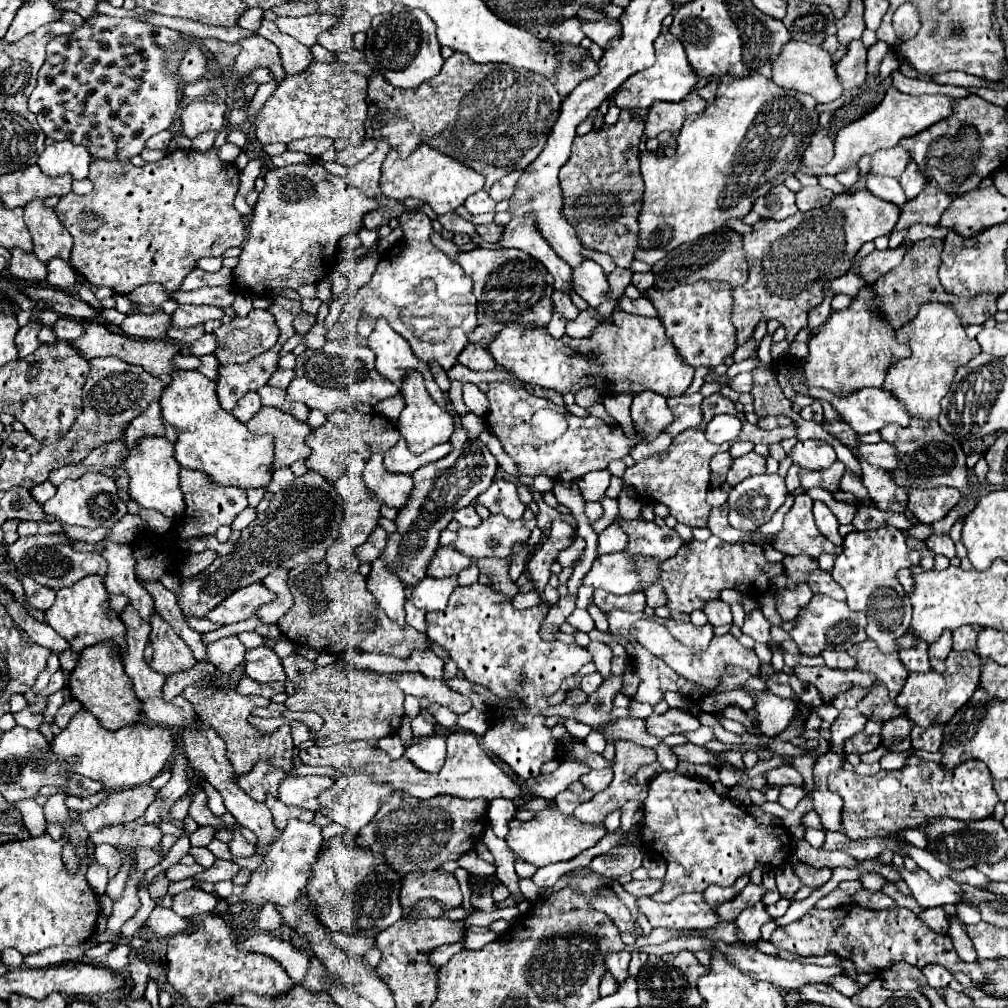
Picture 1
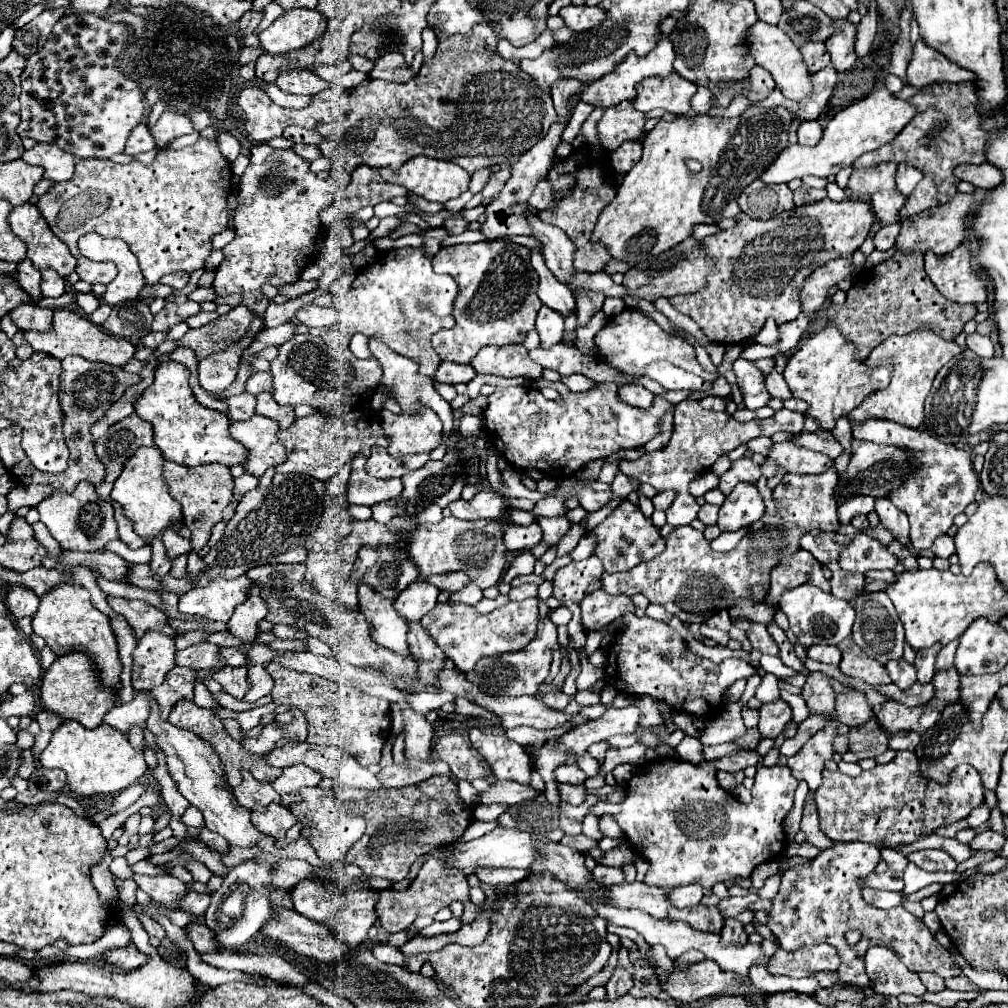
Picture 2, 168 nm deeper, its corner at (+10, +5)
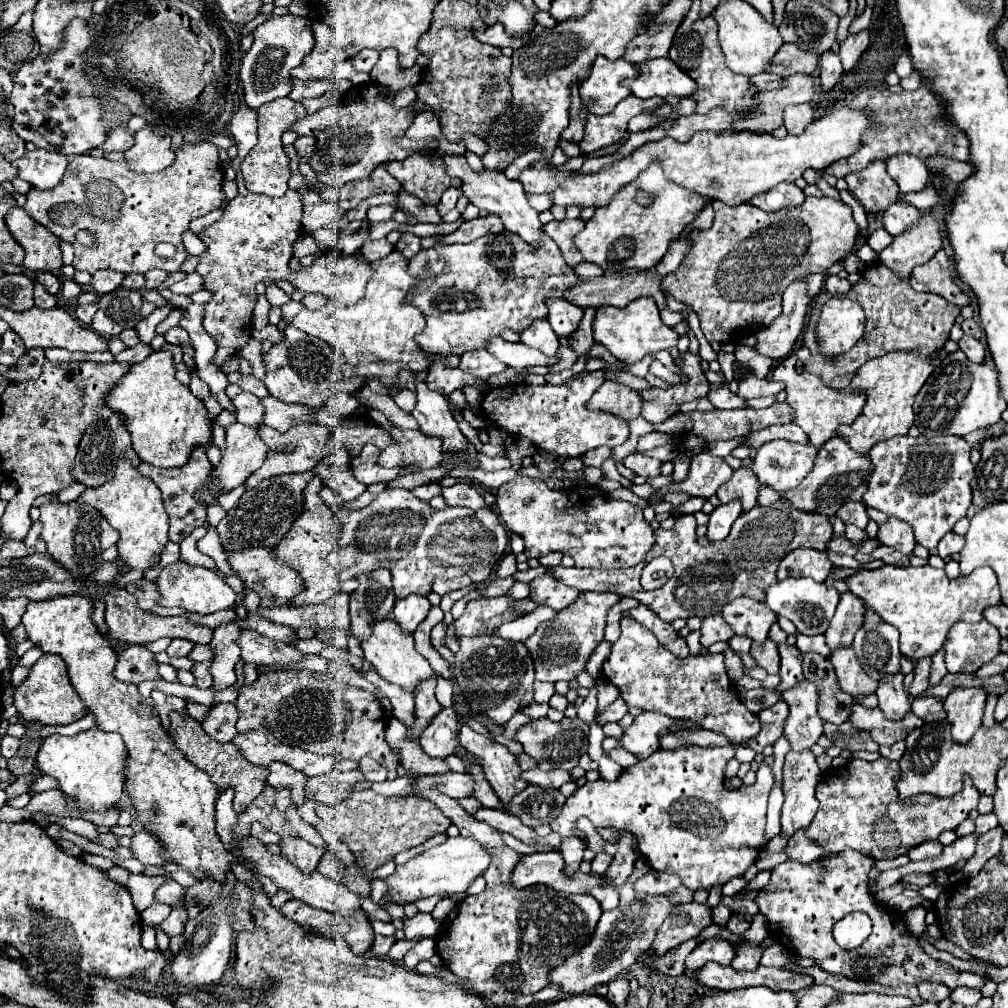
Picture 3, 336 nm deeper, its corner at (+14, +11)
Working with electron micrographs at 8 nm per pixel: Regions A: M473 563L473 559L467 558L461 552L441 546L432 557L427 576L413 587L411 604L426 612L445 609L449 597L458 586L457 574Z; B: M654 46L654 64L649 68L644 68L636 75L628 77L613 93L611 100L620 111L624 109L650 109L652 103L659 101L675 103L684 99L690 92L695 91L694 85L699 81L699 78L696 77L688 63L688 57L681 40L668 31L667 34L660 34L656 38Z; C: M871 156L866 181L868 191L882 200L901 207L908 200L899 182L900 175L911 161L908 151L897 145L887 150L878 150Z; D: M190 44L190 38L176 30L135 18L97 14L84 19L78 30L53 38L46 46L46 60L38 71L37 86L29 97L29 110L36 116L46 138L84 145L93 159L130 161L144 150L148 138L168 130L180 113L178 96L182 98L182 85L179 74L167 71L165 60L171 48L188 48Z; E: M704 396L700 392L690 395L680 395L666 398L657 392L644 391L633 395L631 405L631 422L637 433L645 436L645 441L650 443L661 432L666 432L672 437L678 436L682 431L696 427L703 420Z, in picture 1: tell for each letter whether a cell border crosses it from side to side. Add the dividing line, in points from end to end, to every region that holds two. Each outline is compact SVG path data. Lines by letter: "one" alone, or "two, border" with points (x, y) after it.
A: two, border (427, 575), (435, 578), (456, 575)
B: one
C: two, border (869, 173), (891, 176), (898, 179)
D: one
E: two, border (667, 398), (666, 404), (673, 419), (663, 431)

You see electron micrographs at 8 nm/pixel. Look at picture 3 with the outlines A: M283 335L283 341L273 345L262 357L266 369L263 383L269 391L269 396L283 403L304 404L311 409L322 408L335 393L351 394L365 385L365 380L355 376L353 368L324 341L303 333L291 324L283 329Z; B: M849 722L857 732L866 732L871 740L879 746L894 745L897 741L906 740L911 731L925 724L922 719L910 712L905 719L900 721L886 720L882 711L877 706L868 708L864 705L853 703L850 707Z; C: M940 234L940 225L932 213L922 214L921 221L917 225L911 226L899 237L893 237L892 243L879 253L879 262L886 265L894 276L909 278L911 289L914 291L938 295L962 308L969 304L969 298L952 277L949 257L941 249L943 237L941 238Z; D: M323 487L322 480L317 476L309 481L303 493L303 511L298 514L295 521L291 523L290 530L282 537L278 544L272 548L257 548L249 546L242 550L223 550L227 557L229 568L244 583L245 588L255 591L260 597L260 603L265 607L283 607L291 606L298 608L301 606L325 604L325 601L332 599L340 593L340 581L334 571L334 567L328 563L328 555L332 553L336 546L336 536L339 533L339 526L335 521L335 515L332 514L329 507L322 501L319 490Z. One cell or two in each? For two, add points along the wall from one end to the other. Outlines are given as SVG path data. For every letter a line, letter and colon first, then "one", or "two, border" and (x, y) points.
A: one
B: one
C: two, border (940, 247), (926, 262), (918, 264), (911, 271), (909, 278)
D: two, border (270, 549), (270, 552), (281, 559), (302, 583), (302, 588), (287, 602), (288, 604)

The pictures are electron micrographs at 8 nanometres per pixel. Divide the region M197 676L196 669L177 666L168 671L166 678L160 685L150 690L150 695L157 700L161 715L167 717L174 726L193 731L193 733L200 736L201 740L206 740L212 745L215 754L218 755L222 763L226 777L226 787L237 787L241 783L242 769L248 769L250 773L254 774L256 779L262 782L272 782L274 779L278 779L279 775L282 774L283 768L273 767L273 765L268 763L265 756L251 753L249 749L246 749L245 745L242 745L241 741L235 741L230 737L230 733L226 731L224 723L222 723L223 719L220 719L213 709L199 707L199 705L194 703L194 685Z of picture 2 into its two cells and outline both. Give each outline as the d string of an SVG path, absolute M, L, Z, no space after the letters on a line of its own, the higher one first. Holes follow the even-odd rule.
M177 666L168 671L160 685L150 690L150 695L157 700L162 716L167 717L180 699L193 700L197 676L196 669Z
M180 699L175 703L173 709L170 710L167 718L170 723L173 723L176 727L181 727L187 731L193 731L196 735L199 735L201 740L206 740L212 745L214 752L218 755L222 768L225 773L226 787L237 787L241 783L241 770L248 769L250 773L254 774L256 779L262 782L272 782L274 779L278 779L282 774L283 768L273 767L268 763L266 757L260 754L254 754L246 749L245 745L242 745L241 741L235 741L230 737L230 733L226 731L223 719L220 719L213 709L206 709L205 707L199 707L193 700L187 701L186 699Z

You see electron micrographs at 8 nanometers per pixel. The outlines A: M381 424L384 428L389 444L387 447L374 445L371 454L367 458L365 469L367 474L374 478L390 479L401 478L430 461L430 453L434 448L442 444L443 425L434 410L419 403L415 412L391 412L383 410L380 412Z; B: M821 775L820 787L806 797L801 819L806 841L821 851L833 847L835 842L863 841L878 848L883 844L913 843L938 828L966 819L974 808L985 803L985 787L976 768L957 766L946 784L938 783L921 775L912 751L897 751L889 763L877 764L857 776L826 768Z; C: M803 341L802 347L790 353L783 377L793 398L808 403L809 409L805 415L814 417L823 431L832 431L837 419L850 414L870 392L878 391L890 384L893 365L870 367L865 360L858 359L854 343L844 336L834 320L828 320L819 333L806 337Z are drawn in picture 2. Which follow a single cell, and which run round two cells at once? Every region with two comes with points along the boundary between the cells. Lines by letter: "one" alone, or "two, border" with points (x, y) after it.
A: two, border (387, 447), (387, 450), (394, 456), (421, 451), (429, 453)
B: two, border (815, 792), (814, 801), (820, 820), (820, 827), (834, 842)
C: one

